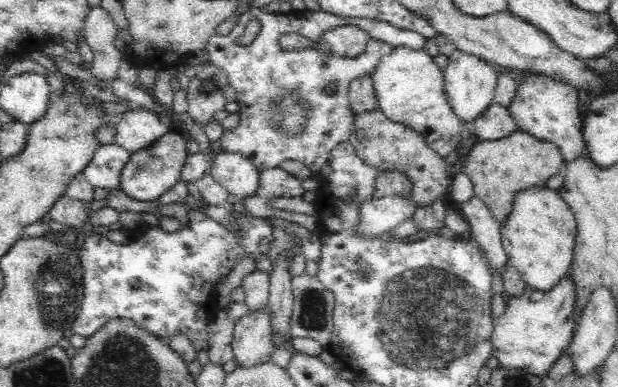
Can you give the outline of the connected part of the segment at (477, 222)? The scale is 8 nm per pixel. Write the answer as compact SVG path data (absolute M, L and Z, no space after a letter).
M473 197L460 205L459 211L468 222L467 235L477 243L486 266L491 272L502 276L509 260L502 243L501 224L492 217L485 203L478 198Z

